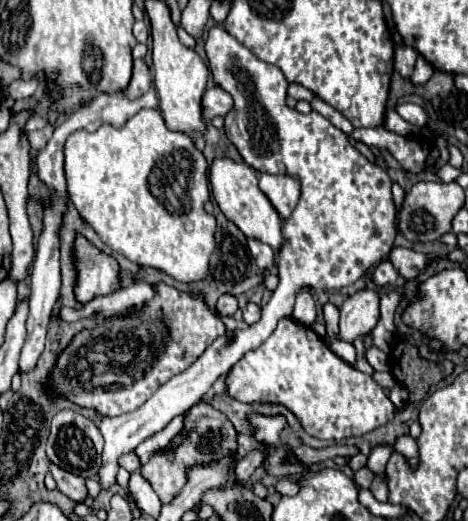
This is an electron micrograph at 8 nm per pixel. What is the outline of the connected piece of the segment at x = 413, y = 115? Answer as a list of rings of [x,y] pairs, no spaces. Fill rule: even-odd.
[[[404,103],[396,106],[397,113],[407,122],[424,128],[427,124],[427,115],[423,108],[416,104]]]

